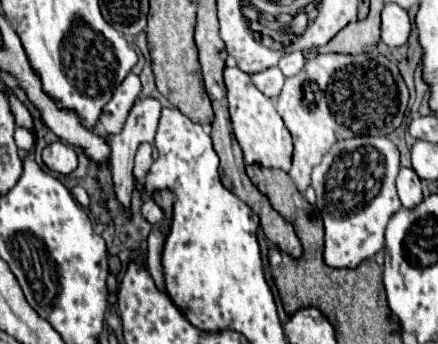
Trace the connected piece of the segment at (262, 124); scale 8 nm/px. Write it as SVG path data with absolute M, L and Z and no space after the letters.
M225 67L225 86L233 132L243 148L245 164L261 164L267 168L281 168L287 172L292 165L293 141L281 116L275 110L273 100L263 96L263 92L259 92L255 84L251 84L251 76L238 67Z

